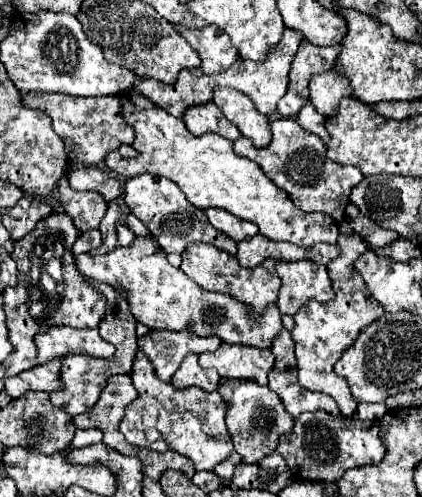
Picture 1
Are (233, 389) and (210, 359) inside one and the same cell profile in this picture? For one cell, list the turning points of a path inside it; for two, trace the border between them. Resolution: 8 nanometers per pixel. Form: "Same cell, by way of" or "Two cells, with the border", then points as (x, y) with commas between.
Two cells, with the border (221, 378), (254, 380), (254, 382), (257, 382), (262, 386), (268, 385)

